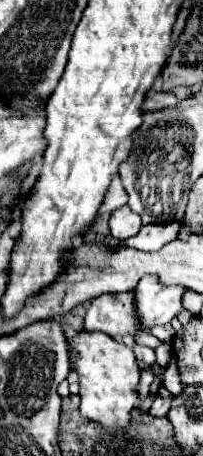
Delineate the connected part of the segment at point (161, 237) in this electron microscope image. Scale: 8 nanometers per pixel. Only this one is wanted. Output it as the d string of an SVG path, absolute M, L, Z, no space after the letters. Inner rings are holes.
M148 224L142 226L140 232L124 242L118 242L116 246L152 246L152 250L160 250L164 244L172 242L180 234L180 224Z

